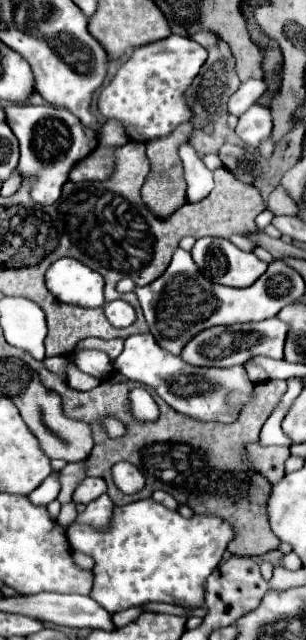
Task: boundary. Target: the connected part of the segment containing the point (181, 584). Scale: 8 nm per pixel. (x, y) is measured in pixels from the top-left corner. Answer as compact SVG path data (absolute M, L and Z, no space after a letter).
M141 499L115 507L105 531L73 523L67 529L67 537L75 551L83 551L95 559L91 599L109 613L117 613L151 601L201 607L203 581L221 561L229 539L235 537L235 529L215 515L193 515L185 519L153 499Z

